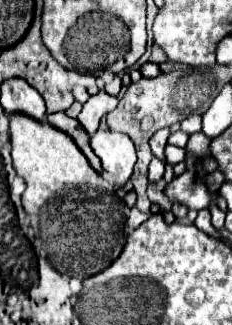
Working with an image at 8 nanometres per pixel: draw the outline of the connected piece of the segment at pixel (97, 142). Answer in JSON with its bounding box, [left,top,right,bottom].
[90,131,136,189]

